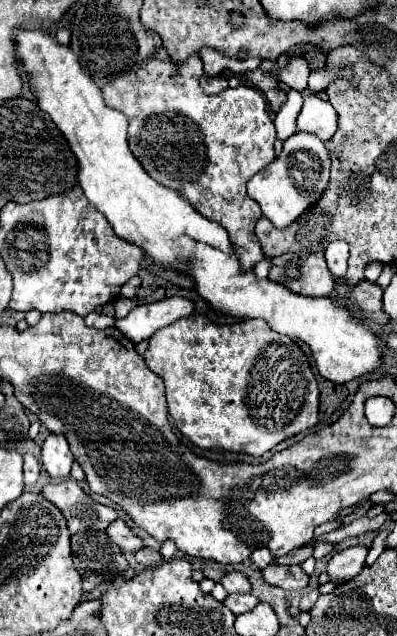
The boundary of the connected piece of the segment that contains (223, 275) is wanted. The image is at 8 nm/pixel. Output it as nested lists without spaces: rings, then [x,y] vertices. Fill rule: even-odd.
[[[44,30],[18,32],[16,44],[20,64],[30,76],[40,108],[50,114],[80,162],[80,188],[120,238],[144,248],[156,266],[174,268],[192,276],[198,294],[210,302],[212,308],[236,318],[262,318],[276,332],[306,342],[316,358],[318,372],[326,380],[344,384],[378,368],[380,350],[376,334],[346,308],[338,308],[330,298],[298,296],[286,286],[266,278],[256,280],[252,270],[240,272],[226,230],[198,214],[178,192],[160,186],[144,172],[128,148],[128,118],[104,104],[100,88],[82,72],[70,48],[58,46]],[[186,260],[190,260],[190,264],[186,264]]]

